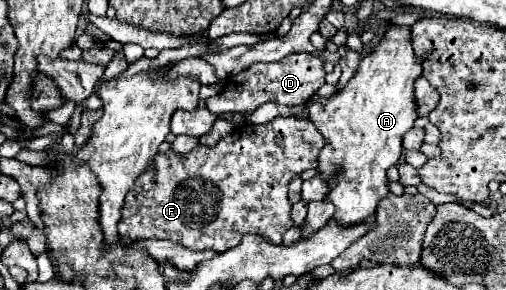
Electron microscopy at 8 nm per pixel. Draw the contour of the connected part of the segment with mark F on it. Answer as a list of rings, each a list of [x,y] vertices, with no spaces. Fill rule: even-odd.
[[[278,116],[266,124],[242,124],[240,132],[232,132],[214,146],[198,144],[188,154],[164,152],[154,158],[154,168],[142,173],[134,188],[128,192],[122,209],[122,222],[118,232],[126,240],[142,240],[156,236],[172,240],[188,250],[214,250],[224,252],[238,244],[244,234],[258,234],[272,244],[280,244],[284,232],[290,228],[290,202],[288,184],[304,170],[318,166],[318,152],[326,144],[322,134],[310,118]]]

